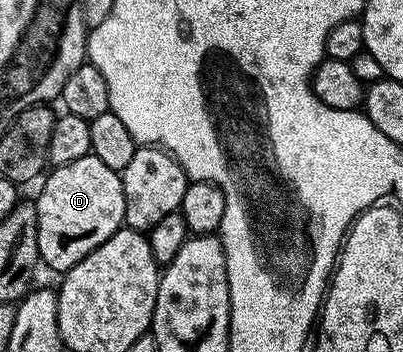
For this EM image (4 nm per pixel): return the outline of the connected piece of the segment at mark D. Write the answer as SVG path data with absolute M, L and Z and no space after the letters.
M93 155L51 168L41 185L36 204L38 256L43 266L59 271L70 269L123 228L126 208L119 170L100 163Z

